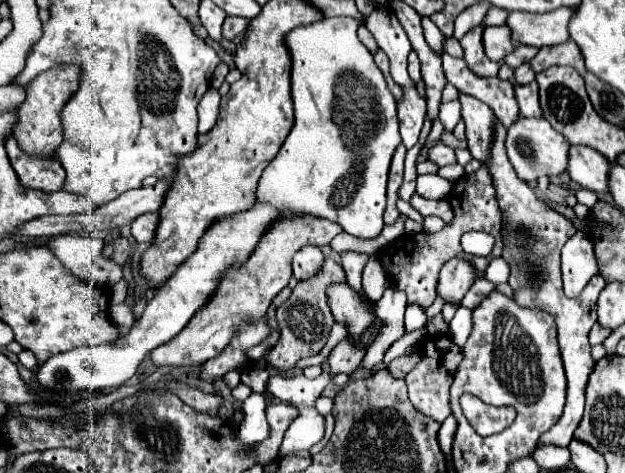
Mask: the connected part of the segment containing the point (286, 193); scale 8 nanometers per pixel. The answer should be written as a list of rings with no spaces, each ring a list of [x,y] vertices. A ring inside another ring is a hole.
[[[331,17],[297,27],[287,35],[287,47],[293,59],[291,83],[295,125],[277,157],[263,171],[253,209],[219,217],[211,229],[205,231],[205,235],[199,239],[197,251],[183,261],[173,277],[169,277],[155,291],[155,297],[147,303],[141,319],[133,325],[129,335],[121,337],[113,345],[79,347],[59,353],[39,367],[37,381],[43,387],[57,393],[75,393],[123,385],[137,371],[147,353],[173,339],[191,321],[191,317],[203,305],[207,305],[207,301],[219,289],[225,271],[241,267],[267,229],[283,217],[313,215],[329,219],[339,223],[349,235],[361,239],[373,239],[381,233],[389,165],[397,145],[401,143],[401,135],[395,99],[391,97],[387,83],[373,61],[373,55],[357,39],[359,25],[361,21],[355,17]],[[359,73],[367,75],[375,87],[381,115],[377,113],[373,87]],[[363,137],[365,141],[359,143]]]

